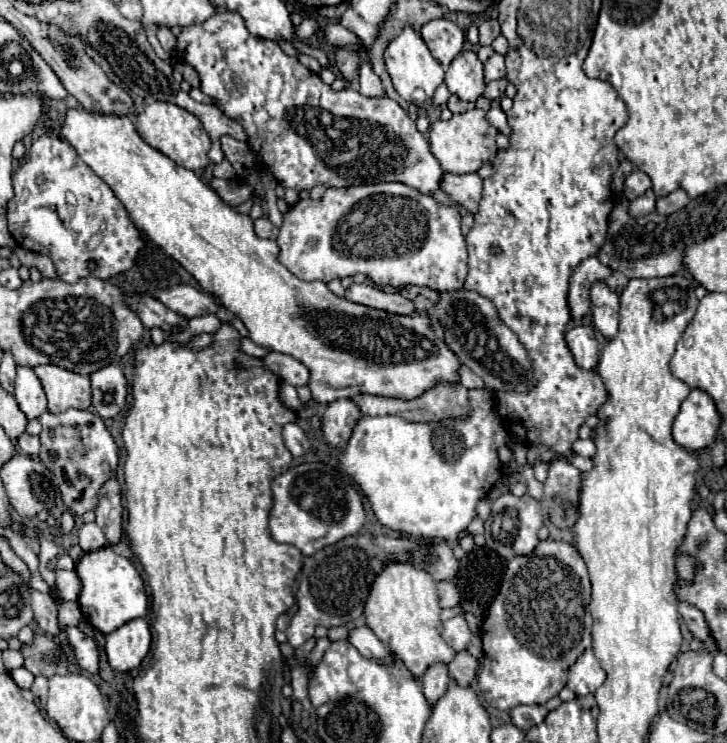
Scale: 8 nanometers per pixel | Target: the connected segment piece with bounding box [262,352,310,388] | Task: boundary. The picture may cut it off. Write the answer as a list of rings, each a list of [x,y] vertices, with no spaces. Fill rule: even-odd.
[[[268,352],[262,358],[262,366],[266,366],[266,370],[278,374],[278,378],[282,378],[282,382],[292,384],[296,388],[306,386],[308,382],[308,368],[304,364],[300,364],[298,360],[294,360],[288,354],[280,354],[280,352]]]

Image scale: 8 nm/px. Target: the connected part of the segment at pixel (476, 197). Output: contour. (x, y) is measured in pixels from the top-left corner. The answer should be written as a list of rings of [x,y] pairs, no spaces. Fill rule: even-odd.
[[[444,174],[442,190],[470,214],[478,212],[478,202],[482,196],[482,178],[478,174]]]

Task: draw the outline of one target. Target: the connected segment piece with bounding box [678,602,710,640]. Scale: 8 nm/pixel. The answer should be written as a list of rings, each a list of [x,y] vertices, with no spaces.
[[[680,602],[680,614],[688,626],[688,630],[694,634],[694,638],[698,640],[706,640],[710,636],[710,630],[706,626],[706,618],[702,614],[702,610],[698,610],[696,606],[690,606],[688,602]]]

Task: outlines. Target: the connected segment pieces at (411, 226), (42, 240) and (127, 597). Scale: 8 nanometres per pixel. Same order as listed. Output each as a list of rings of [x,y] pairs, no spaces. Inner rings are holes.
[[[378,182],[378,184],[362,184],[362,186],[348,186],[348,188],[328,188],[326,194],[320,198],[320,200],[312,200],[312,198],[306,198],[306,200],[300,200],[294,208],[290,208],[288,212],[282,214],[284,220],[282,220],[282,226],[280,226],[280,232],[278,232],[278,246],[280,246],[280,254],[278,254],[278,260],[298,278],[306,280],[306,282],[312,282],[312,280],[320,280],[320,282],[330,282],[334,278],[346,278],[346,276],[354,276],[354,274],[364,274],[368,276],[376,286],[392,286],[396,290],[408,286],[408,284],[418,284],[418,286],[428,286],[432,290],[440,290],[440,292],[450,292],[450,290],[460,290],[464,286],[464,280],[466,280],[466,274],[468,274],[468,264],[466,264],[466,240],[460,232],[460,214],[456,210],[456,206],[442,206],[438,204],[432,196],[426,196],[426,194],[420,194],[418,190],[406,186],[406,184],[400,184],[400,182]]]
[[[40,136],[34,140],[12,180],[14,198],[8,202],[8,230],[18,246],[48,254],[56,264],[60,280],[74,284],[84,276],[114,278],[130,270],[134,258],[144,248],[140,230],[132,224],[110,186],[58,136]],[[40,176],[44,178],[42,184],[38,184]],[[90,260],[98,264],[94,272],[88,270]]]
[[[100,548],[94,552],[86,552],[76,564],[76,572],[82,580],[82,592],[78,598],[80,610],[84,618],[102,634],[110,634],[118,626],[134,618],[146,616],[148,598],[146,598],[144,582],[140,572],[134,568],[134,564],[128,558],[114,554],[110,548]]]

